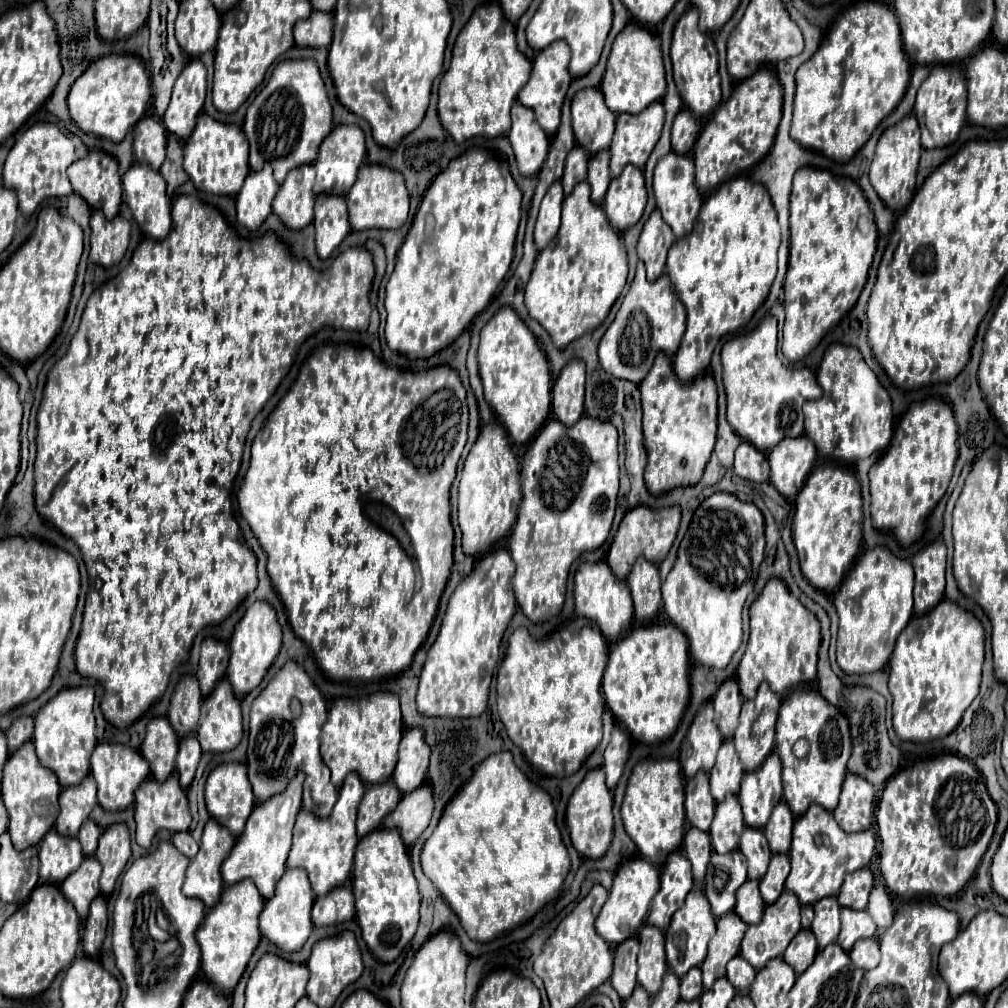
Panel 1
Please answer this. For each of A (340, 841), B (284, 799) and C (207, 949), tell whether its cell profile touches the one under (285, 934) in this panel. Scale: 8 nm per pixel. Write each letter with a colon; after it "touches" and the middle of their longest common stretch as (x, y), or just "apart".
A: touches (307, 876)
B: touches (276, 884)
C: touches (258, 919)

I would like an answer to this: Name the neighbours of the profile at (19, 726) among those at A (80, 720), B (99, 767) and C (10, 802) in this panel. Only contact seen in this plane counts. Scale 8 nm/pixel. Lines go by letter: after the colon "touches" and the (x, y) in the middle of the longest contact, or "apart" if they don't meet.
A: touches (33, 728)
B: apart
C: touches (20, 746)

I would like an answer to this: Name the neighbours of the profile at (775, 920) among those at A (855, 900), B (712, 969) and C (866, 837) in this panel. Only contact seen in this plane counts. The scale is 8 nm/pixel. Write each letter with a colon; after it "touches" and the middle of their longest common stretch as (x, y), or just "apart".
A: apart
B: touches (742, 938)
C: touches (795, 894)

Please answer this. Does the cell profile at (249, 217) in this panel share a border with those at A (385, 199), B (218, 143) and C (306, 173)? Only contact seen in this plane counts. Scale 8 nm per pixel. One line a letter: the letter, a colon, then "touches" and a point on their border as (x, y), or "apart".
A: apart
B: touches (242, 182)
C: touches (273, 198)

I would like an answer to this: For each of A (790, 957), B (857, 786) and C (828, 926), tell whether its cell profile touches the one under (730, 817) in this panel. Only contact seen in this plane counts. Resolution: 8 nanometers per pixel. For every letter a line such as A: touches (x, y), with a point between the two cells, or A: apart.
A: apart
B: apart
C: apart

